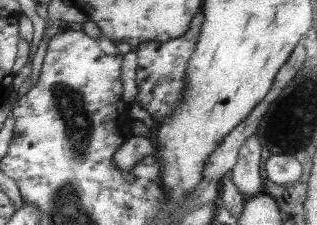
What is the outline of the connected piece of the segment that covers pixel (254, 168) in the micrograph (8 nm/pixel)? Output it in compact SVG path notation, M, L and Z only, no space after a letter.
M255 134L253 138L241 147L238 163L230 173L231 178L244 194L245 198L263 193L263 158L261 158L263 146L259 136Z

